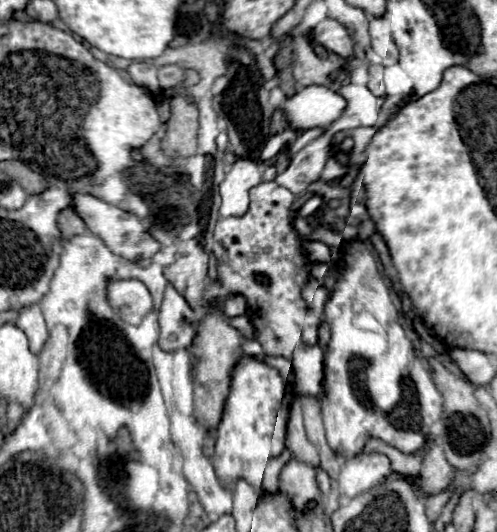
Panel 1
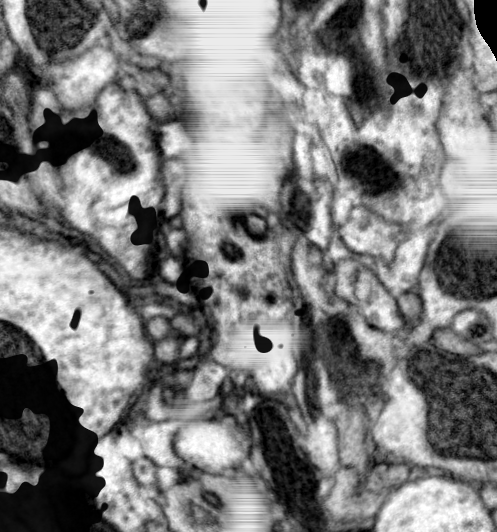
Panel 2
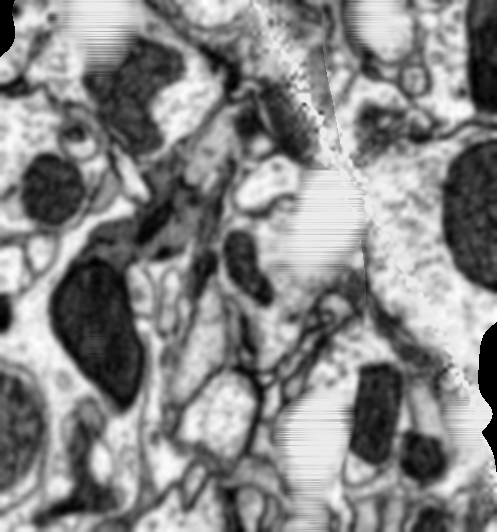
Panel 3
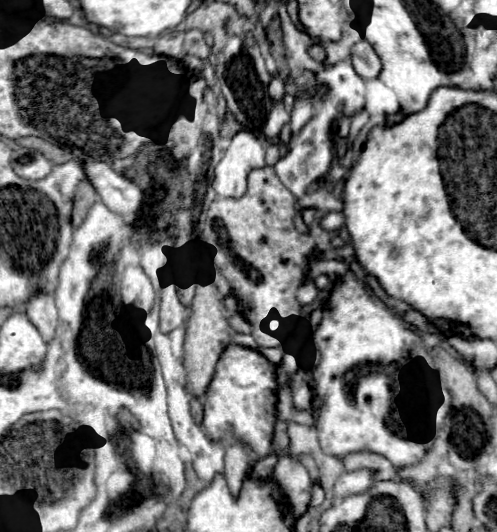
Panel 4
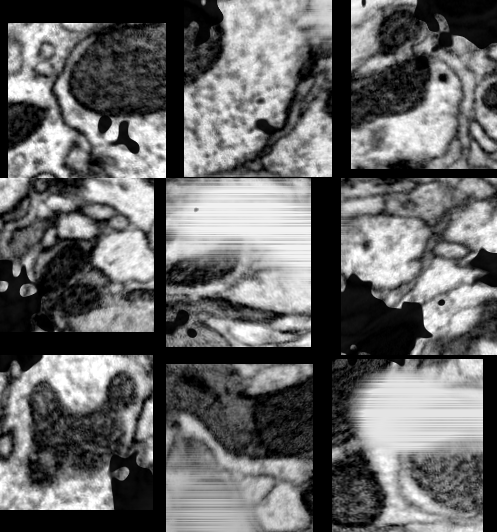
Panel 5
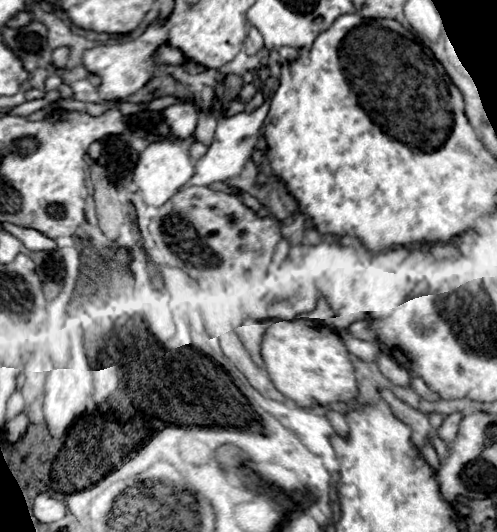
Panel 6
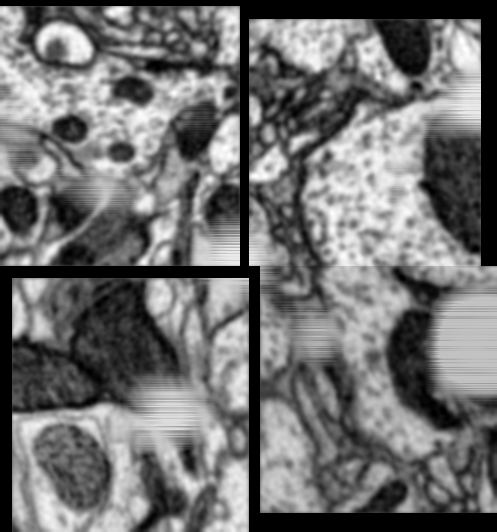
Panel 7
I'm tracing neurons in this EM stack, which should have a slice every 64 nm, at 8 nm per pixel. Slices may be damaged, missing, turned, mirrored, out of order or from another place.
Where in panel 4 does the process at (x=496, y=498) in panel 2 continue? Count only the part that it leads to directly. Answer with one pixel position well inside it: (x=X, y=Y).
(x=49, y=2)

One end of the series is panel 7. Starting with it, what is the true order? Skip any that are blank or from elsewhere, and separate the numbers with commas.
7, 6, 5, 3, 4, 1, 2

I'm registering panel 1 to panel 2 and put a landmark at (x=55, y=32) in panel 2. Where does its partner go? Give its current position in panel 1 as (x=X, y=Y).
(x=386, y=519)

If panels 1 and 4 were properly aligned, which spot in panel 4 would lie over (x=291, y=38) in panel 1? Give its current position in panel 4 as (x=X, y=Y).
(x=282, y=9)

